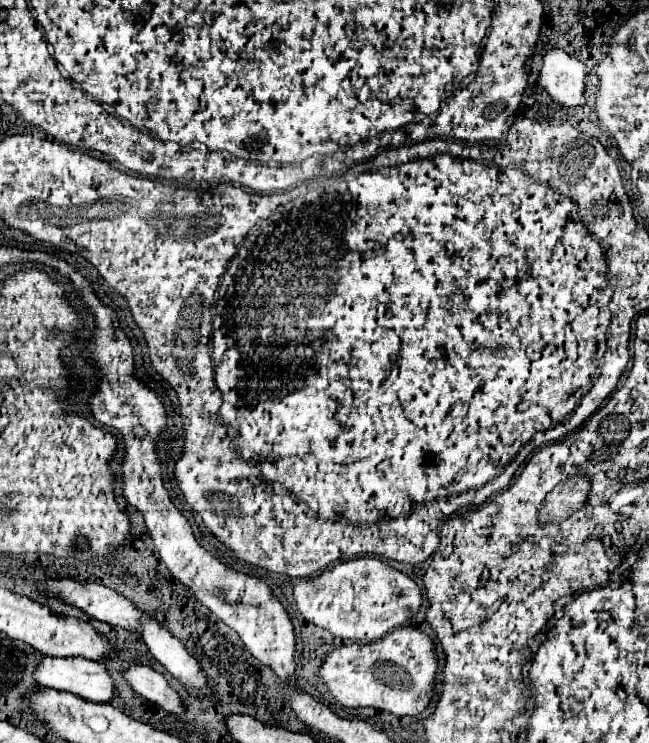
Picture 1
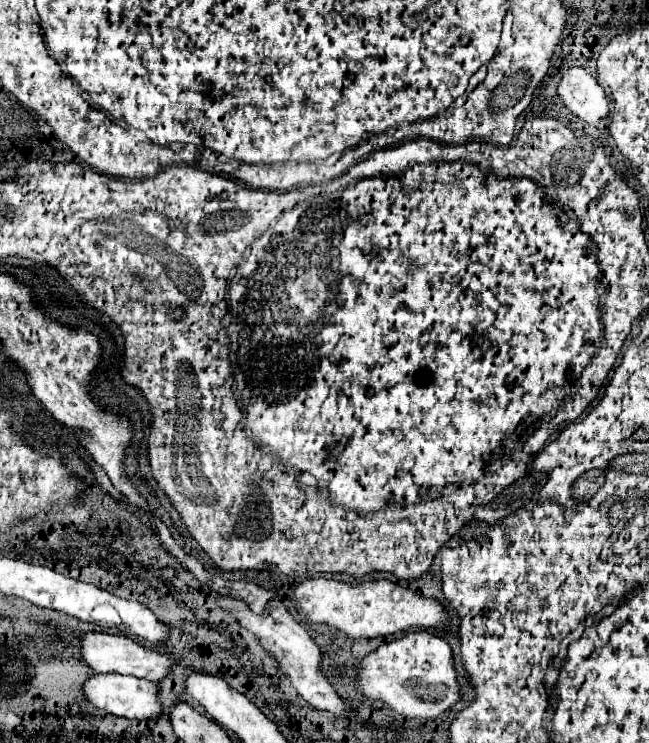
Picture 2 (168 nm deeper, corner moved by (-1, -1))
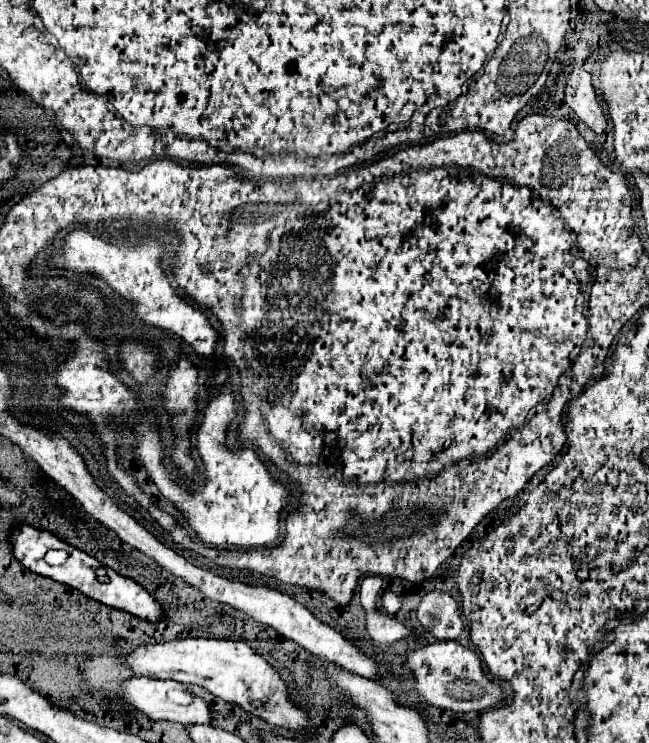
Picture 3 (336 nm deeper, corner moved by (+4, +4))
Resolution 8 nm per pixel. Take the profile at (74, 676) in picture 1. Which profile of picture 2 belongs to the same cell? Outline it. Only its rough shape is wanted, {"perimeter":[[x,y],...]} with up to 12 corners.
{"perimeter":[[93,674],[81,694],[95,708],[137,720],[157,718],[151,680]]}

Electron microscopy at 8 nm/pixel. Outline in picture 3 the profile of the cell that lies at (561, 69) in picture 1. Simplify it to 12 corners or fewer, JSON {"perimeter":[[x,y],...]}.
{"perimeter":[[574,69],[566,85],[566,105],[596,133],[606,117],[592,75]]}

